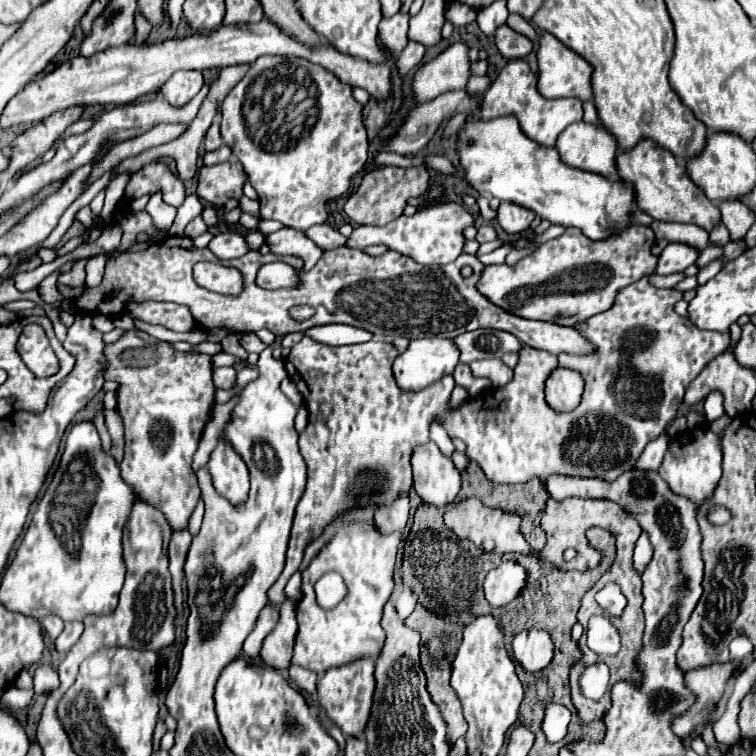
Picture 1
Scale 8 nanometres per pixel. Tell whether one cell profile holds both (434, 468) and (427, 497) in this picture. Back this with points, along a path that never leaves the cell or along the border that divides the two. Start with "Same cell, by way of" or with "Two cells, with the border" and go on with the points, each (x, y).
Same cell, by way of (430, 483)

